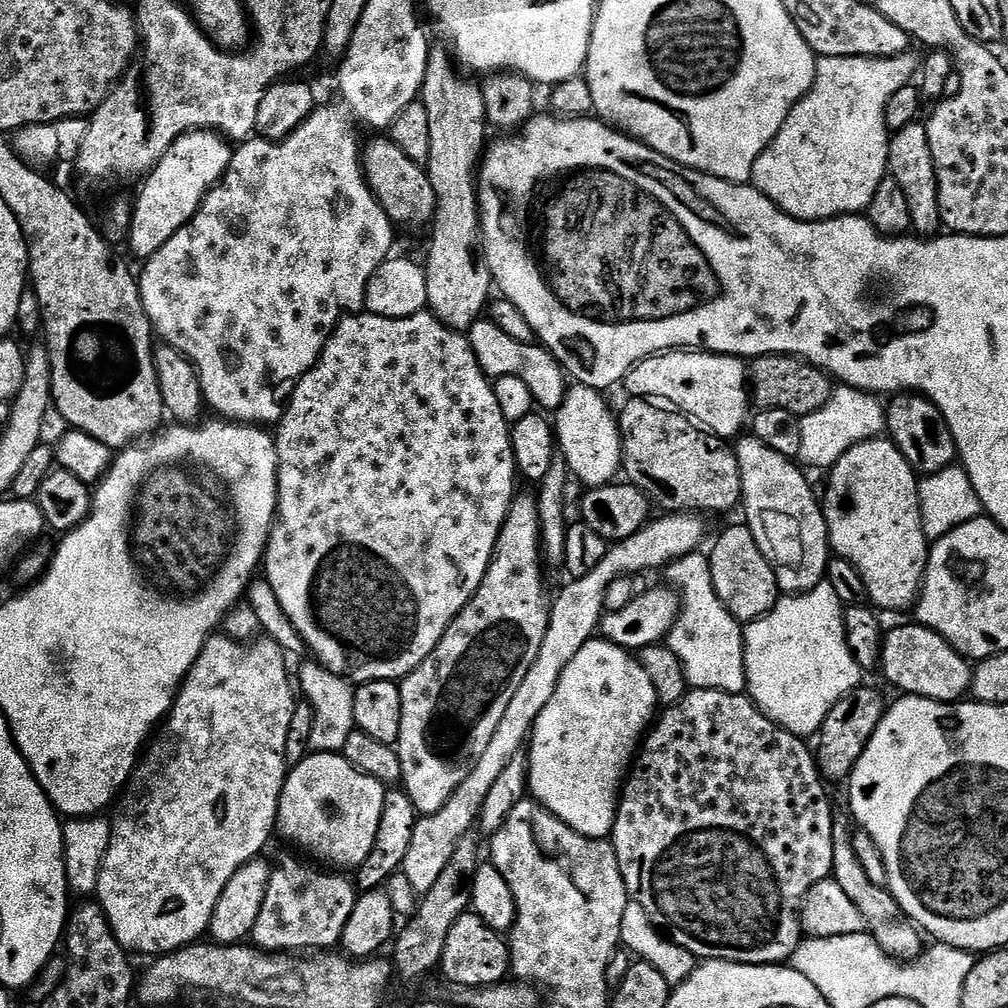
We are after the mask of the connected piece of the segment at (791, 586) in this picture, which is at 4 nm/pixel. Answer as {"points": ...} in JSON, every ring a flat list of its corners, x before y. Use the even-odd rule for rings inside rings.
{"points":[[741,435,735,441,734,451,740,467,740,495,745,516,743,519,750,534,754,536,758,550,762,552,772,568,777,589,784,594,809,592,825,579,830,559,828,527,824,521,822,504,817,493,816,496,812,493,812,488,808,485,807,478,803,476,804,472,799,463,782,454,774,454,774,450,770,450,770,446,762,446,762,442,758,442,756,436]]}

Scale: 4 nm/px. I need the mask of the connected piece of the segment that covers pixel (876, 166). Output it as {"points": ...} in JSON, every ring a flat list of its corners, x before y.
{"points":[[907,51,894,57,819,57,810,90,790,110,786,122,782,122,782,126,776,137,770,142,770,146,766,146,766,150,758,158,758,162,754,162,751,187,755,188,757,192,761,192,775,208,780,209,783,215,793,216,796,220,832,220,836,216,854,216,863,213,874,198,874,190,878,190,880,183,888,176,890,132,884,123,884,111,888,108,888,100,894,94,898,94,898,90,909,87,913,83,918,72,918,60,915,60,912,55,911,51]]}

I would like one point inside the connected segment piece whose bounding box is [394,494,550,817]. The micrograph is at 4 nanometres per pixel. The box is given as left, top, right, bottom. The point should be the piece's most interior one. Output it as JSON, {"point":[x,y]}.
{"point":[451,703]}

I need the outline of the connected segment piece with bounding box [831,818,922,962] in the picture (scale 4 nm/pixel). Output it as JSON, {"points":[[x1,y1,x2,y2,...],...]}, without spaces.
{"points":[[836,818,832,822,834,866,831,879,835,880,838,886,842,886,842,890,846,892,846,898,850,898,850,902,854,902,854,906,858,908,858,914,862,914,867,931,877,947,894,960,911,962,922,951,921,933,898,906,898,902,892,897,887,887,881,886,868,877,866,869,857,855,857,845,854,840,852,842,852,832,848,829,849,821,845,820]]}

